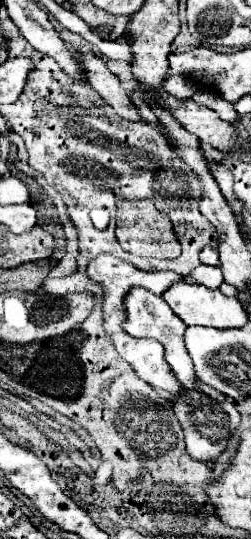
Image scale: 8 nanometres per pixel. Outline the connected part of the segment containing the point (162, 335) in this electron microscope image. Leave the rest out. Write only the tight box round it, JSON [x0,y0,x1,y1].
[123,288,203,392]

